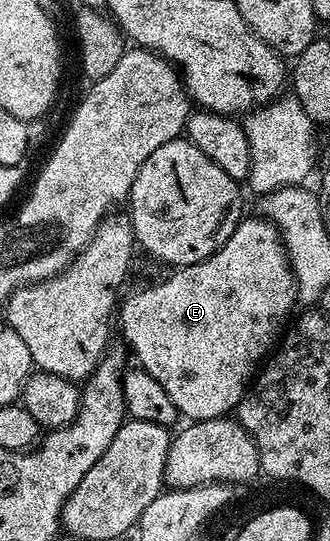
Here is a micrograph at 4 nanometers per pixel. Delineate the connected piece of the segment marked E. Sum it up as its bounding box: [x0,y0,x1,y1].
[119,217,298,420]

